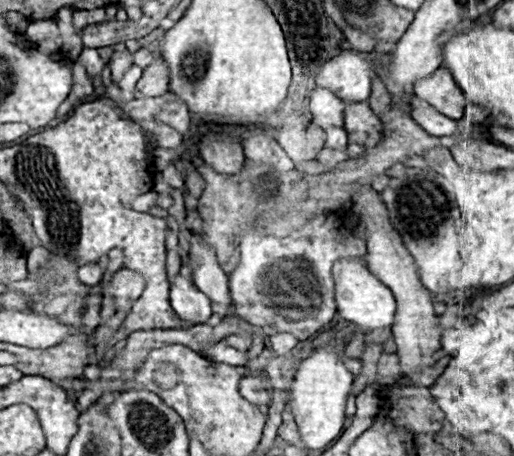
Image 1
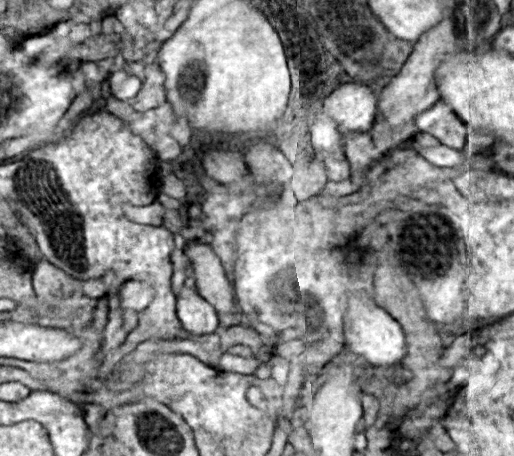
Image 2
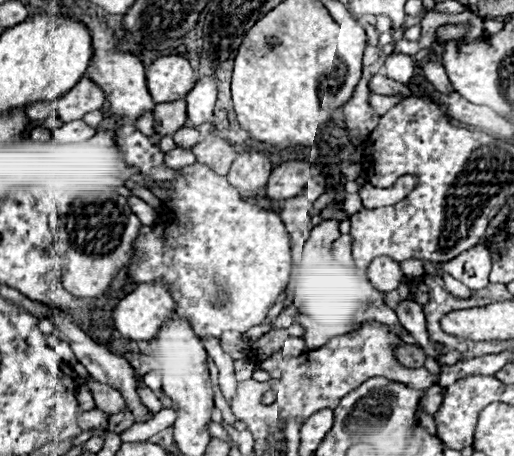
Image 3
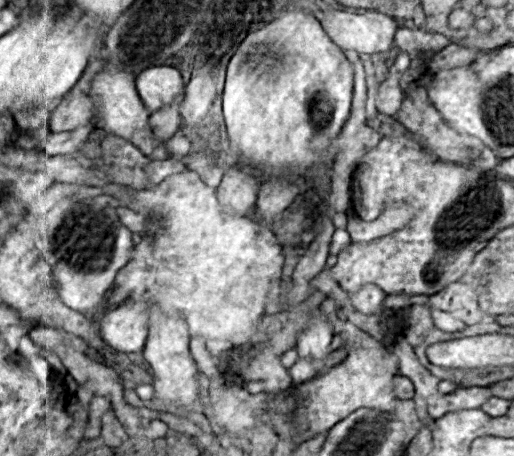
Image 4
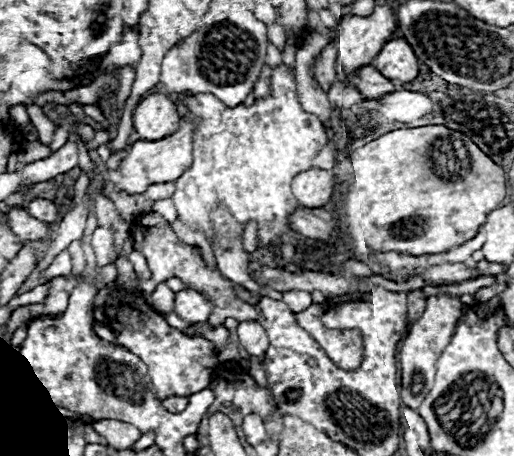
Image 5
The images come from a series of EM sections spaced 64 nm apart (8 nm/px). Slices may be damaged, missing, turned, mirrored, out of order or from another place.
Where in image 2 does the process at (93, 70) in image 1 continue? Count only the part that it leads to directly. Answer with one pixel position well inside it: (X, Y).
(94, 74)

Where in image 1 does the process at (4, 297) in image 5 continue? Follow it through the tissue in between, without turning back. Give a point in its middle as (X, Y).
(295, 454)

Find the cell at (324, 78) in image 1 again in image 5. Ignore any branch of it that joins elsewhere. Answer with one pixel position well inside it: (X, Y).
(397, 62)

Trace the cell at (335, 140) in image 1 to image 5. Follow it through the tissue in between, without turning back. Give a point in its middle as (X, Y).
(349, 97)

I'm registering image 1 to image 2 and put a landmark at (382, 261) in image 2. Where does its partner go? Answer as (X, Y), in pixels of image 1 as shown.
(377, 228)

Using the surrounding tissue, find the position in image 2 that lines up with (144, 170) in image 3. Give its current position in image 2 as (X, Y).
(379, 195)

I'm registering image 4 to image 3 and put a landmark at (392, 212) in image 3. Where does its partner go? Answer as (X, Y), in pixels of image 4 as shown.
(380, 244)

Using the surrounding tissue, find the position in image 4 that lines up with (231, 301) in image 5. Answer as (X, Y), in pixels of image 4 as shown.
(322, 308)

